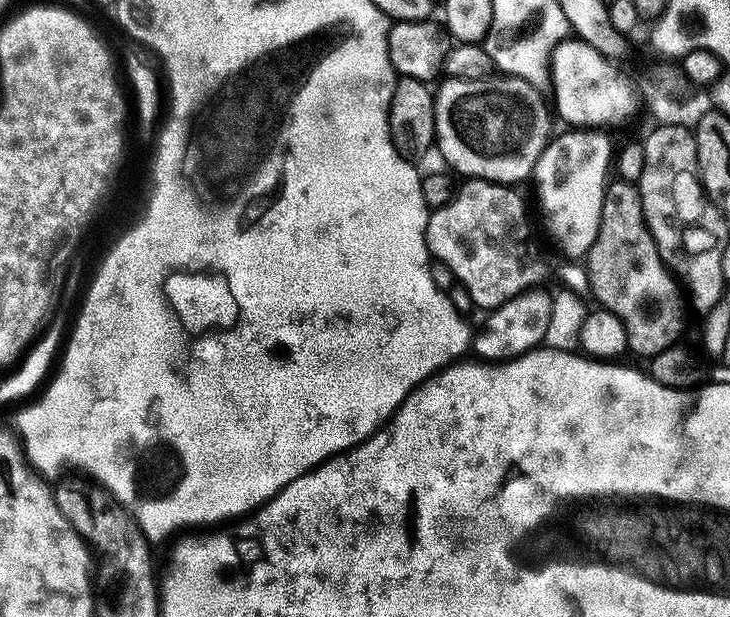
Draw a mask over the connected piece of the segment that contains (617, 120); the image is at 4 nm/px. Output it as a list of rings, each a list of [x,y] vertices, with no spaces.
[[[569,38],[562,40],[559,47],[552,52],[552,78],[550,81],[551,95],[556,95],[556,108],[560,116],[565,120],[565,125],[576,130],[607,130],[624,124],[636,116],[636,111],[642,108],[642,100],[638,95],[638,88],[635,83],[628,81],[624,72],[619,72],[613,61],[604,57],[595,48],[588,45],[582,39]]]

